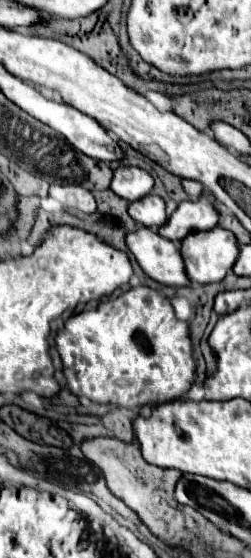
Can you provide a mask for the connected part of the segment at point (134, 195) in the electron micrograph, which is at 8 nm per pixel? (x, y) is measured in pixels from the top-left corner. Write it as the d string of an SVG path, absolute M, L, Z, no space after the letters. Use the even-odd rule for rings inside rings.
M118 167L114 171L110 189L126 203L132 203L132 201L138 201L140 197L146 197L152 191L152 185L154 185L154 179L144 169Z

